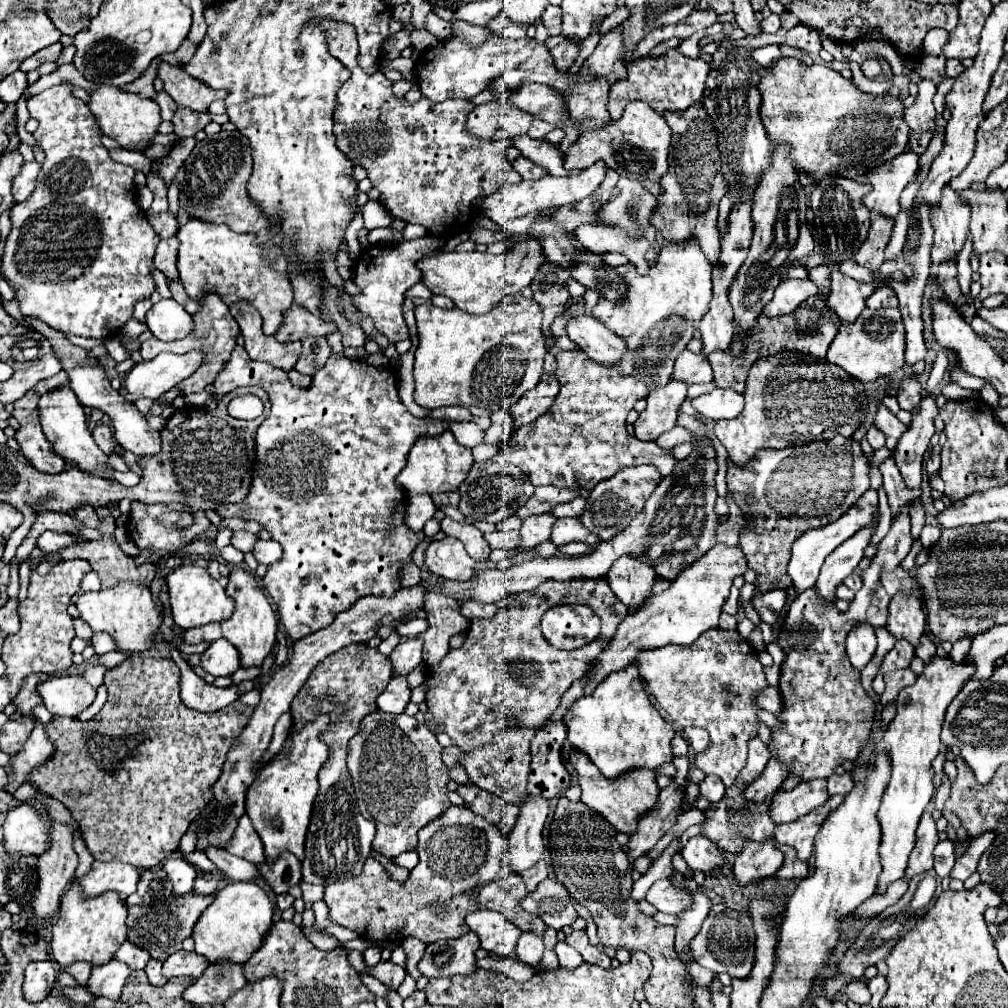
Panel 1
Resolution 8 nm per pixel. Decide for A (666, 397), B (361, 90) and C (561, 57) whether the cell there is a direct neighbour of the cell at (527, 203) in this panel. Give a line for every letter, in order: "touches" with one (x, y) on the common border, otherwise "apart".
A: apart
B: touches (501, 187)
C: apart

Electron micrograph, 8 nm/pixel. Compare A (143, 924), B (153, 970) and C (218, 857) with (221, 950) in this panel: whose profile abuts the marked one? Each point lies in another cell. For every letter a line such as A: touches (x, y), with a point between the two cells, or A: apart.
A: touches (201, 913)
B: apart
C: touches (240, 880)

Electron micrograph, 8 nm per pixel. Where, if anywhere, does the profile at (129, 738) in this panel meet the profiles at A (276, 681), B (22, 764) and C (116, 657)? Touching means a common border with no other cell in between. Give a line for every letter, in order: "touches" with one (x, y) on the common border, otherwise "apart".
A: touches (224, 764)
B: touches (49, 757)
C: touches (119, 663)

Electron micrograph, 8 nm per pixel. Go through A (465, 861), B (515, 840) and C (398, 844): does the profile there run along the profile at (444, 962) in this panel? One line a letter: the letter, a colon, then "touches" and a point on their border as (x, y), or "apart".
A: touches (448, 938)
B: apart
C: apart

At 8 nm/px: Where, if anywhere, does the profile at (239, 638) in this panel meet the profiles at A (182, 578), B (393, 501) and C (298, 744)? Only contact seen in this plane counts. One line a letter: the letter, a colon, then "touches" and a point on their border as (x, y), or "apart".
A: touches (233, 605)
B: touches (275, 611)
C: apart

